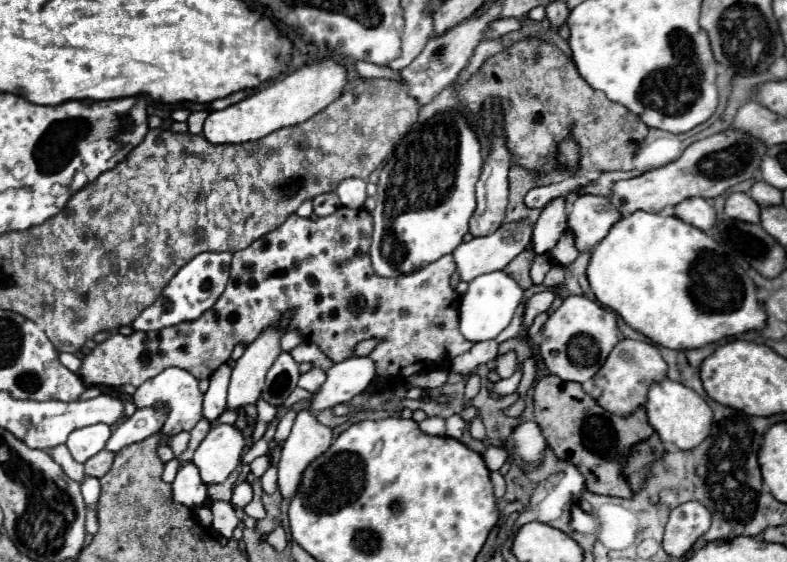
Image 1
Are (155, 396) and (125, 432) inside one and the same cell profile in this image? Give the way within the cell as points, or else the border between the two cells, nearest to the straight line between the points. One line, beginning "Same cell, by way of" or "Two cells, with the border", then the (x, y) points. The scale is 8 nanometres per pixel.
Two cells, with the border (137, 410), (141, 408), (163, 408), (166, 410), (167, 417), (163, 420), (163, 425), (162, 428), (159, 430), (159, 433)

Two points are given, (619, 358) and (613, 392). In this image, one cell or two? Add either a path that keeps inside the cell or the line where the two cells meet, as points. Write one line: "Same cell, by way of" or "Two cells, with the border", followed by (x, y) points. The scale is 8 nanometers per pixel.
Same cell, by way of (615, 375)

